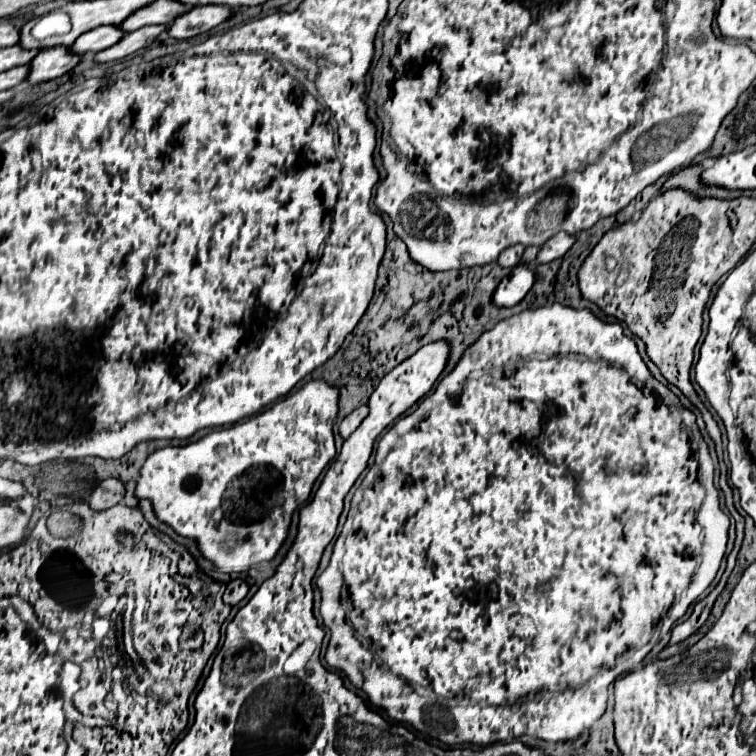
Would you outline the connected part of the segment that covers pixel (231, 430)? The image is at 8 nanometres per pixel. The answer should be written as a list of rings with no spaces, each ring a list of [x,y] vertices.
[[[309,380],[305,382],[297,392],[273,402],[269,408],[257,412],[255,416],[249,416],[233,426],[223,426],[223,428],[217,428],[213,432],[209,432],[207,436],[203,436],[201,440],[197,442],[191,442],[191,444],[185,444],[185,446],[165,446],[165,448],[159,448],[155,452],[151,452],[145,460],[145,464],[141,466],[139,470],[139,478],[137,478],[137,486],[135,486],[135,498],[137,500],[151,500],[153,504],[153,512],[157,516],[159,522],[171,526],[179,536],[185,536],[185,538],[191,538],[197,542],[197,548],[201,552],[201,556],[205,560],[209,560],[213,564],[213,568],[217,572],[223,572],[223,574],[239,574],[239,572],[245,572],[249,570],[251,566],[257,566],[261,562],[267,562],[267,560],[273,560],[275,554],[279,552],[279,548],[283,546],[287,534],[289,534],[289,526],[291,526],[291,518],[293,518],[293,512],[303,504],[307,502],[309,494],[311,494],[311,488],[315,484],[315,480],[319,478],[319,474],[323,472],[323,468],[333,460],[335,456],[335,442],[333,442],[333,420],[339,412],[339,388],[335,386],[329,386],[325,380]]]

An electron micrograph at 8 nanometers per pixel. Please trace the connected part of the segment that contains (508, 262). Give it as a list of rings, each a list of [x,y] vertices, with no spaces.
[[[517,244],[517,246],[513,246],[513,248],[507,248],[507,250],[501,252],[501,256],[499,256],[499,264],[501,264],[503,268],[513,268],[513,266],[517,266],[517,264],[521,262],[523,250],[525,250],[525,246],[521,246],[521,244]]]

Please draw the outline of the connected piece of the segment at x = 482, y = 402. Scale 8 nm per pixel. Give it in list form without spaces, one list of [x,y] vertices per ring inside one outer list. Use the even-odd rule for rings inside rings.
[[[563,304],[541,306],[537,310],[525,310],[517,316],[501,320],[493,330],[485,332],[471,348],[467,348],[467,352],[463,354],[463,358],[459,360],[455,370],[437,384],[437,388],[427,396],[427,400],[423,400],[417,406],[415,412],[411,412],[409,416],[395,422],[391,426],[391,430],[379,440],[375,461],[368,468],[365,476],[365,480],[371,480],[371,482],[362,482],[360,485],[363,491],[362,500],[358,506],[350,507],[343,530],[334,544],[329,566],[316,580],[316,586],[321,590],[321,616],[323,616],[325,626],[331,628],[331,642],[329,642],[329,648],[325,654],[327,664],[335,670],[341,670],[355,688],[361,688],[369,696],[369,702],[373,706],[383,708],[389,714],[389,718],[393,718],[395,722],[411,724],[413,728],[417,728],[417,732],[423,732],[445,744],[451,744],[451,746],[461,746],[461,744],[489,746],[495,742],[511,742],[517,738],[541,738],[547,742],[565,742],[565,740],[577,738],[581,732],[585,732],[589,726],[593,726],[603,716],[603,712],[607,708],[607,688],[615,682],[615,678],[621,676],[623,672],[631,670],[635,664],[639,664],[643,660],[643,658],[633,656],[633,650],[647,646],[653,636],[653,630],[663,630],[663,628],[669,630],[681,618],[681,614],[683,614],[681,610],[683,608],[687,610],[687,606],[693,602],[691,596],[699,596],[709,588],[709,584],[713,582],[713,578],[721,566],[723,554],[725,554],[729,518],[721,512],[719,492],[714,485],[715,466],[709,458],[707,444],[695,424],[695,416],[693,414],[683,416],[683,414],[685,414],[685,408],[681,406],[679,398],[665,384],[657,382],[651,376],[649,368],[645,366],[645,362],[641,360],[641,356],[637,352],[635,342],[623,334],[623,328],[619,324],[603,322],[603,320],[595,318],[589,310],[575,310],[575,308],[569,308]],[[633,570],[641,570],[641,574],[643,574],[641,582],[635,580]],[[691,580],[697,580],[697,592],[689,592],[689,590],[683,592]]]

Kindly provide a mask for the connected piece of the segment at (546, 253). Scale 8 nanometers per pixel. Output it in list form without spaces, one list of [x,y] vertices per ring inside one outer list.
[[[567,232],[555,234],[553,238],[549,238],[543,244],[543,248],[541,248],[539,256],[537,256],[537,264],[545,264],[545,262],[551,262],[551,260],[561,258],[573,246],[573,242],[575,242],[575,236],[571,236]]]

